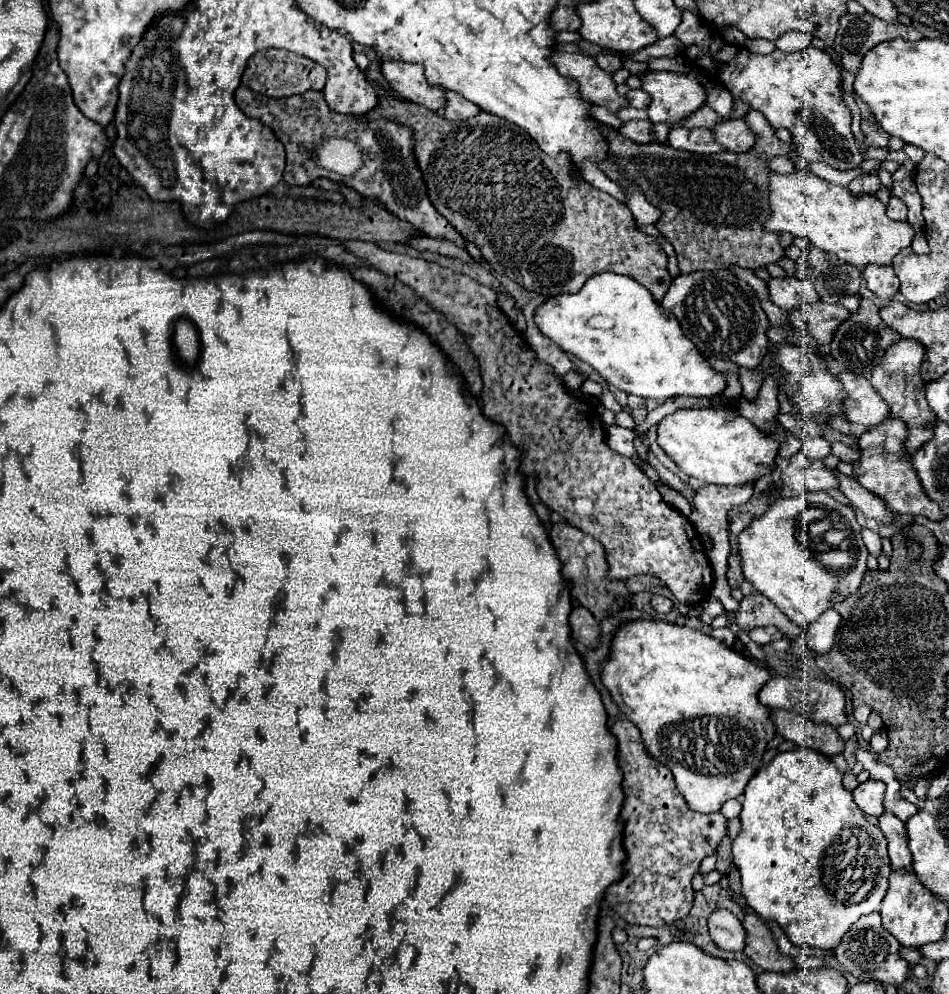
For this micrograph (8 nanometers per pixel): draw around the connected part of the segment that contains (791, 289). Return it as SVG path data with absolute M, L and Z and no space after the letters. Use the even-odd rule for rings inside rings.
M796 277L770 279L768 289L770 289L770 301L784 311L802 309L804 305L816 303L820 299L820 295L816 293L810 281L796 279Z

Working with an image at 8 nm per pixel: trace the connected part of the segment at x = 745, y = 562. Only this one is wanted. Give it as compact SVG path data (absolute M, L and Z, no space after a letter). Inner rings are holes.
M780 499L780 503L776 501L762 517L754 519L750 527L738 535L738 545L744 577L756 587L758 593L774 601L788 619L806 629L814 619L820 617L820 613L858 591L866 573L868 549L862 543L862 527L850 513L850 507L846 521L854 521L854 531L844 539L842 545L856 551L826 551L826 543L812 543L812 539L808 539L808 527L800 523L800 513L800 505L794 507L794 499Z

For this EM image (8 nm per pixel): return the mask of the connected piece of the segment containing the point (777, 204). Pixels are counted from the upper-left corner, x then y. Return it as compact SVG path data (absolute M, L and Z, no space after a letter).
M808 171L792 175L772 173L768 201L772 209L770 219L764 225L768 231L788 231L794 237L806 237L814 247L828 251L858 269L864 269L868 263L890 265L902 249L912 245L914 239L910 223L892 221L874 195L852 197L846 187L832 185Z

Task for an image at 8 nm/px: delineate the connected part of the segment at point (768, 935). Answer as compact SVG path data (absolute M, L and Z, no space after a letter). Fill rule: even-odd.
M746 913L744 927L748 931L744 953L756 965L760 965L764 971L774 973L786 973L794 967L794 961L778 951L778 945L766 919L762 919L758 913Z

